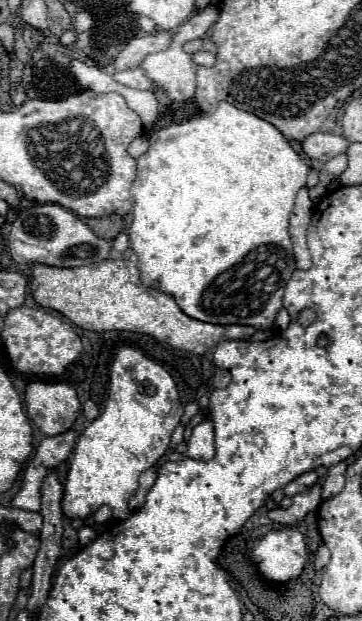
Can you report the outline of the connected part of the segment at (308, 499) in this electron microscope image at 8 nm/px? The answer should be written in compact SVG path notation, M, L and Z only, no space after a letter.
M322 480L310 488L306 488L304 492L296 494L294 496L294 504L290 508L278 508L278 510L272 510L270 512L270 518L274 522L280 522L280 524L296 524L298 520L302 520L308 512L314 512L318 508L322 500Z

